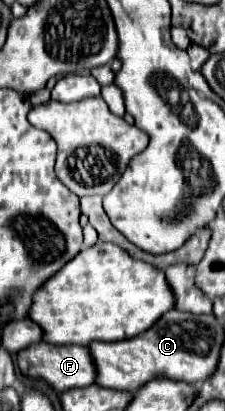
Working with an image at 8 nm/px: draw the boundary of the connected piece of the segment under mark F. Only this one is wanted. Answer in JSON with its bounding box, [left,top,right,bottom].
[16,343,94,393]

